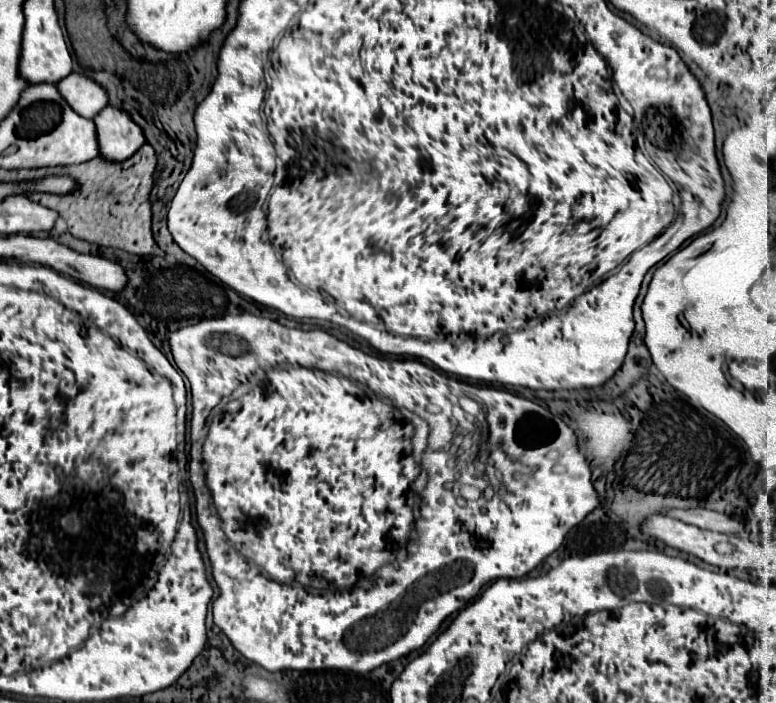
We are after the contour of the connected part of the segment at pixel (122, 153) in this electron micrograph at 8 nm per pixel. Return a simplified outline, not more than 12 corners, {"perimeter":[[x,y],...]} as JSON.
{"perimeter":[[107,105],[93,121],[99,151],[125,161],[145,145],[127,111]]}

